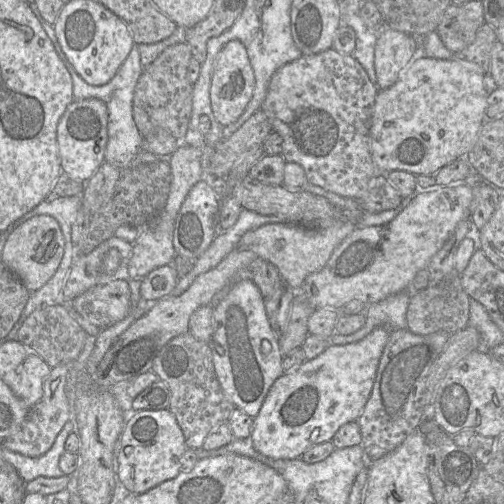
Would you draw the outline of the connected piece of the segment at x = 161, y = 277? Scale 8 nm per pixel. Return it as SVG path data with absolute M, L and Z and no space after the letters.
M165 265L151 271L141 280L140 295L147 301L158 301L169 296L176 287L179 277L172 265Z

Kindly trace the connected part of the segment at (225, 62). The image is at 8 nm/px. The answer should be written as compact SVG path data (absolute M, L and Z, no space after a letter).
M239 40L229 41L217 55L210 87L211 108L222 126L227 126L240 117L252 98L254 87L254 71L245 46Z

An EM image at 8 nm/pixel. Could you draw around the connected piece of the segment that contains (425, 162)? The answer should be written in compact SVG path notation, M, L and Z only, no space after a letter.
M422 56L413 61L411 58L396 82L386 89L378 89L375 97L369 136L376 168L381 173L406 170L414 175L432 174L459 157L466 158L486 120L488 93L484 87L484 76L479 65L462 58Z

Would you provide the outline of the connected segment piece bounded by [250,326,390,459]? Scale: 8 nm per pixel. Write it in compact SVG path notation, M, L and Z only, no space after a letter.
M378 326L357 342L330 345L317 357L305 360L296 369L277 378L254 418L250 439L254 448L272 459L300 458L314 445L331 441L342 425L356 421L372 392L380 358L389 336L390 331L387 327Z

